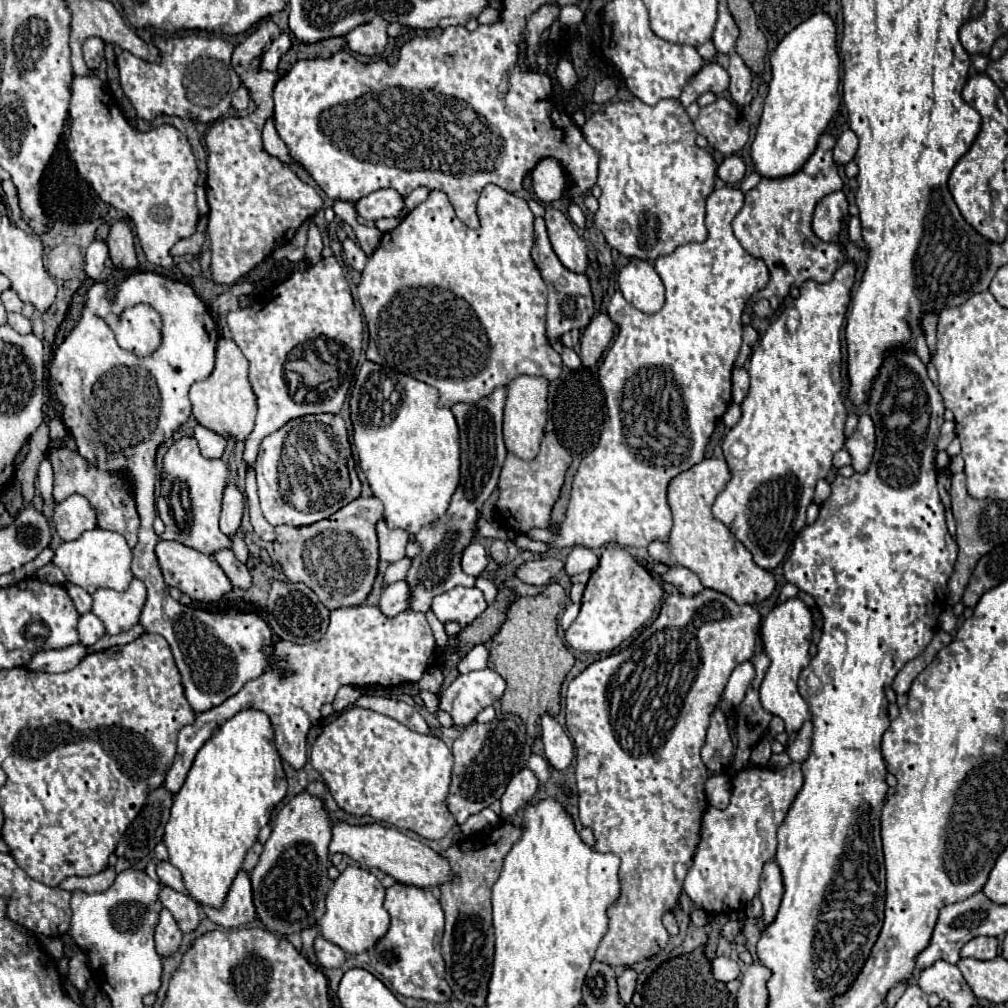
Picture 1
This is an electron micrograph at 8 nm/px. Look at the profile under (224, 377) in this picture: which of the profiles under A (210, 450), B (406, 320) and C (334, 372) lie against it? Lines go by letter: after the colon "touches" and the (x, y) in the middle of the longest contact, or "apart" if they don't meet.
A: touches (213, 431)
B: apart
C: touches (248, 381)

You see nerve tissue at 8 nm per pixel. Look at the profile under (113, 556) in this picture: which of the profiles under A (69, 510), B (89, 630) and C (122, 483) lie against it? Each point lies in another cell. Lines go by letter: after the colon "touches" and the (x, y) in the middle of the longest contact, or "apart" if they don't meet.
A: touches (80, 534)
B: apart
C: touches (118, 533)

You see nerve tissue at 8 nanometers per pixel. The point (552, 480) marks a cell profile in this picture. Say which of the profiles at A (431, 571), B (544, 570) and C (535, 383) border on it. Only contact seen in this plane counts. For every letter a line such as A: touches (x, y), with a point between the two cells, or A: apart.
A: touches (500, 470)
B: apart
C: touches (534, 456)

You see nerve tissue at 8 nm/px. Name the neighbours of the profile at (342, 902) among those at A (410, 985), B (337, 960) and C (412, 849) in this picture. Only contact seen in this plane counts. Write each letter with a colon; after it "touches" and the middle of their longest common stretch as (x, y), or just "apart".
A: touches (388, 924)
B: touches (333, 942)
C: touches (363, 867)

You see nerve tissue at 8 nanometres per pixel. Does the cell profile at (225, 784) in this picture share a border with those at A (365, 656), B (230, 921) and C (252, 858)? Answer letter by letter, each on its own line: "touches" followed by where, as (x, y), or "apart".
A: touches (221, 725)
B: touches (226, 894)
C: touches (246, 853)

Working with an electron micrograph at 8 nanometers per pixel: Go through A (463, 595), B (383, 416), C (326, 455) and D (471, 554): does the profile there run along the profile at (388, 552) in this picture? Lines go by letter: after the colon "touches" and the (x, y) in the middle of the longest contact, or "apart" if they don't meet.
A: apart
B: touches (395, 528)
C: apart
D: apart

